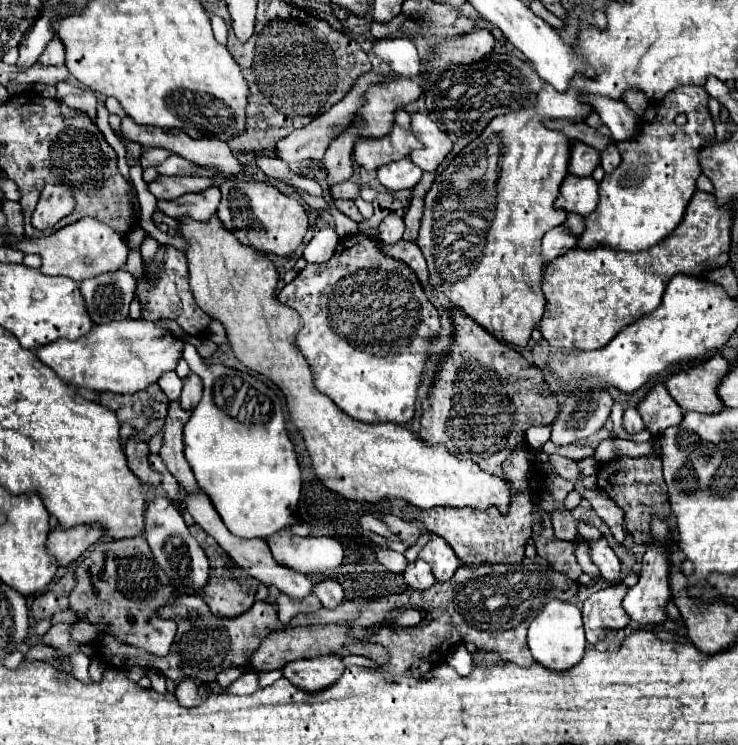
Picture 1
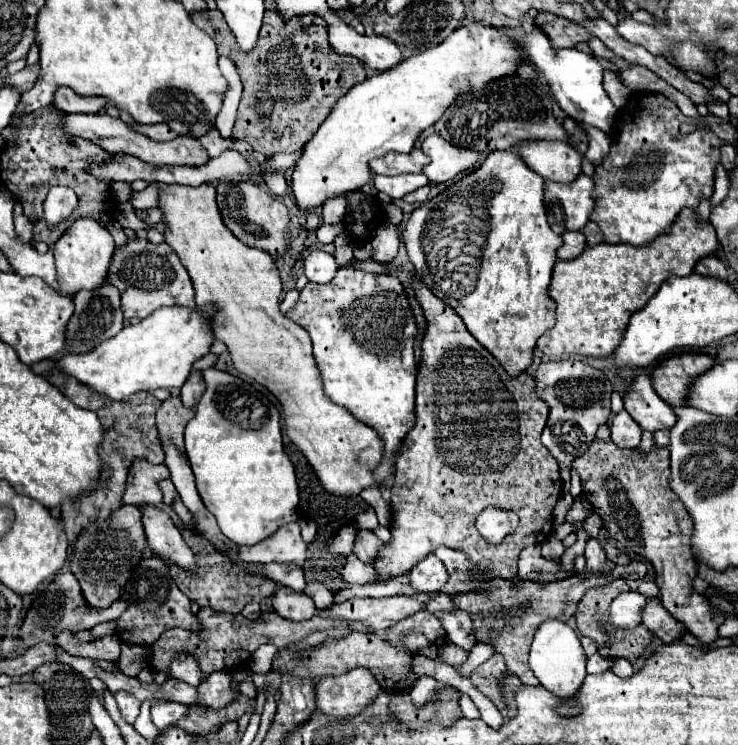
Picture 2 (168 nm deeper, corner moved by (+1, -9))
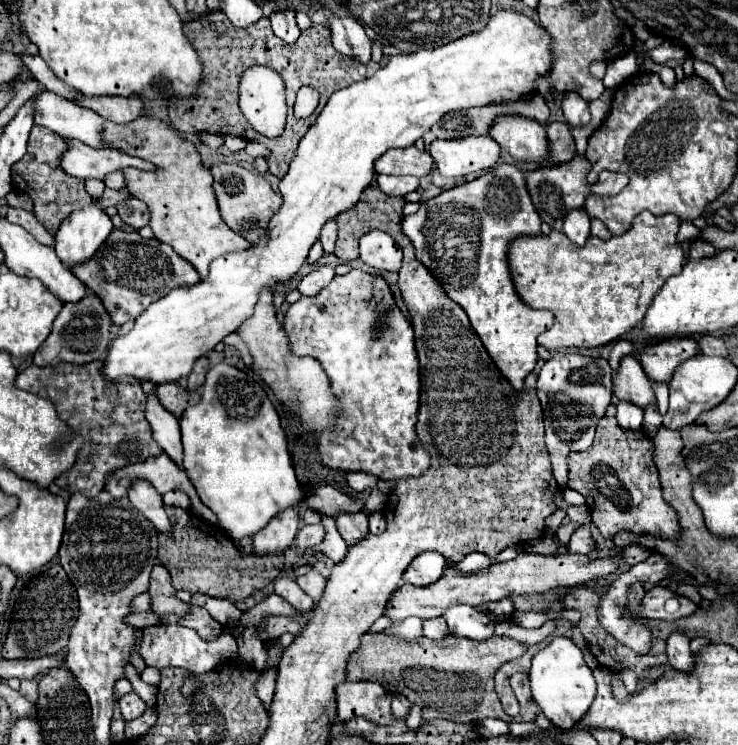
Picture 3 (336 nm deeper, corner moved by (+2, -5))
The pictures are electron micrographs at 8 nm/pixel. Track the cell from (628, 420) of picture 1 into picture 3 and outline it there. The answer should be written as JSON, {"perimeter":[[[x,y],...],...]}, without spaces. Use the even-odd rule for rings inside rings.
{"perimeter":[[[620,401],[616,405],[618,413],[616,413],[616,419],[620,423],[620,427],[624,429],[632,429],[632,431],[638,431],[642,429],[642,415],[644,415],[644,409],[642,407],[636,407],[628,401]]]}

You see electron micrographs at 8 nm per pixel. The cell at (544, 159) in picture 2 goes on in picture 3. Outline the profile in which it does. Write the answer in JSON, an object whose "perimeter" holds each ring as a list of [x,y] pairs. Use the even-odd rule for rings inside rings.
{"perimeter":[[[500,115],[490,125],[490,137],[508,151],[514,161],[544,161],[548,157],[546,129],[520,115]]]}

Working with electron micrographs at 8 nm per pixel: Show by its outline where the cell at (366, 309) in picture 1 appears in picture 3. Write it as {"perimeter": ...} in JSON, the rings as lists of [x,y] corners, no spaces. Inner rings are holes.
{"perimeter":[[[358,269],[350,271],[348,275],[334,277],[332,283],[328,287],[324,287],[324,291],[320,291],[320,295],[316,295],[314,299],[300,297],[300,301],[290,305],[290,309],[286,313],[284,329],[286,329],[288,341],[290,341],[292,355],[302,355],[302,357],[308,355],[308,357],[318,359],[322,369],[326,371],[326,375],[330,379],[332,395],[340,401],[340,411],[338,411],[338,417],[336,417],[334,425],[326,427],[326,431],[322,431],[318,435],[318,451],[320,451],[320,457],[322,457],[324,465],[330,467],[330,469],[342,469],[342,471],[364,471],[364,473],[376,475],[378,479],[384,479],[384,481],[398,481],[398,479],[404,479],[404,477],[418,477],[420,473],[424,475],[424,471],[428,471],[428,467],[430,467],[430,455],[422,447],[422,443],[416,435],[418,397],[420,397],[420,375],[418,375],[418,371],[420,369],[418,369],[418,357],[416,349],[414,349],[414,331],[412,325],[408,323],[408,319],[404,317],[404,313],[396,307],[394,297],[392,297],[386,281],[382,277],[374,277],[374,275],[368,275],[368,273],[358,271]]]}

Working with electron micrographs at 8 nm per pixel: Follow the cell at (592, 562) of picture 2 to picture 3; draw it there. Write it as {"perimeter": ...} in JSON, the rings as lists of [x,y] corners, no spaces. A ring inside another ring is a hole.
{"perimeter":[[[582,527],[582,529],[576,529],[570,537],[570,543],[568,543],[568,553],[590,553],[596,549],[596,541],[592,539],[590,535],[590,529],[588,527]]]}

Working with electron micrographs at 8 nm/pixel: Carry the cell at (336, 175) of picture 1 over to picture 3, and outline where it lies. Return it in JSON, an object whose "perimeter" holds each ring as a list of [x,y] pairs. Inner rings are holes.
{"perimeter":[[[336,221],[324,225],[324,231],[320,235],[320,243],[324,247],[324,253],[334,253],[334,245],[336,245]]]}

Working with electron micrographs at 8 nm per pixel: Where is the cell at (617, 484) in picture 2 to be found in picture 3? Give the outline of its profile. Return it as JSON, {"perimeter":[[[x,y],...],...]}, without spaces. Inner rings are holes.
{"perimeter":[[[602,417],[598,421],[596,439],[588,451],[568,455],[568,487],[586,497],[592,523],[606,539],[612,539],[620,529],[664,539],[680,537],[678,515],[662,499],[650,439],[644,431],[622,429],[616,417]]]}

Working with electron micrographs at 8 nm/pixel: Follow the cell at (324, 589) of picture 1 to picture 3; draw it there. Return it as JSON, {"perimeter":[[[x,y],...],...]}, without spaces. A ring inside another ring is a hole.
{"perimeter":[[[314,569],[308,571],[306,575],[298,577],[296,583],[314,599],[314,603],[320,601],[320,595],[324,593],[324,587],[326,587],[326,579],[318,571],[314,571]]]}

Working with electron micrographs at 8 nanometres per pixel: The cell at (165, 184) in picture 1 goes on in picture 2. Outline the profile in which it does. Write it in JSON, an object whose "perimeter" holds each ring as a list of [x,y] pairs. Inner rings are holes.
{"perimeter":[[[149,183],[143,191],[131,193],[131,205],[137,211],[145,211],[145,209],[157,207],[159,205],[159,185],[157,183]]]}

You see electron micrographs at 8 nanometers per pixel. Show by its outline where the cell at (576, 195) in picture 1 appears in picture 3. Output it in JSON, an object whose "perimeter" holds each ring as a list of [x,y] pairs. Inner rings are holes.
{"perimeter":[[[574,155],[574,159],[568,163],[560,163],[556,167],[544,167],[544,169],[526,173],[526,189],[530,193],[530,199],[540,215],[540,219],[548,227],[562,229],[562,223],[564,223],[568,211],[572,211],[576,207],[584,207],[584,201],[590,195],[590,185],[586,181],[586,175],[590,169],[592,169],[592,163],[584,155]]]}

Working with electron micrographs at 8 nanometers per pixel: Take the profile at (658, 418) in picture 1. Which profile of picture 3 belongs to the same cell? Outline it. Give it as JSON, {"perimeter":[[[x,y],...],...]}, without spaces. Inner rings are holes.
{"perimeter":[[[626,355],[620,359],[620,367],[618,371],[614,371],[612,379],[614,379],[614,395],[620,401],[634,403],[642,409],[646,405],[656,405],[652,383],[634,355]]]}

